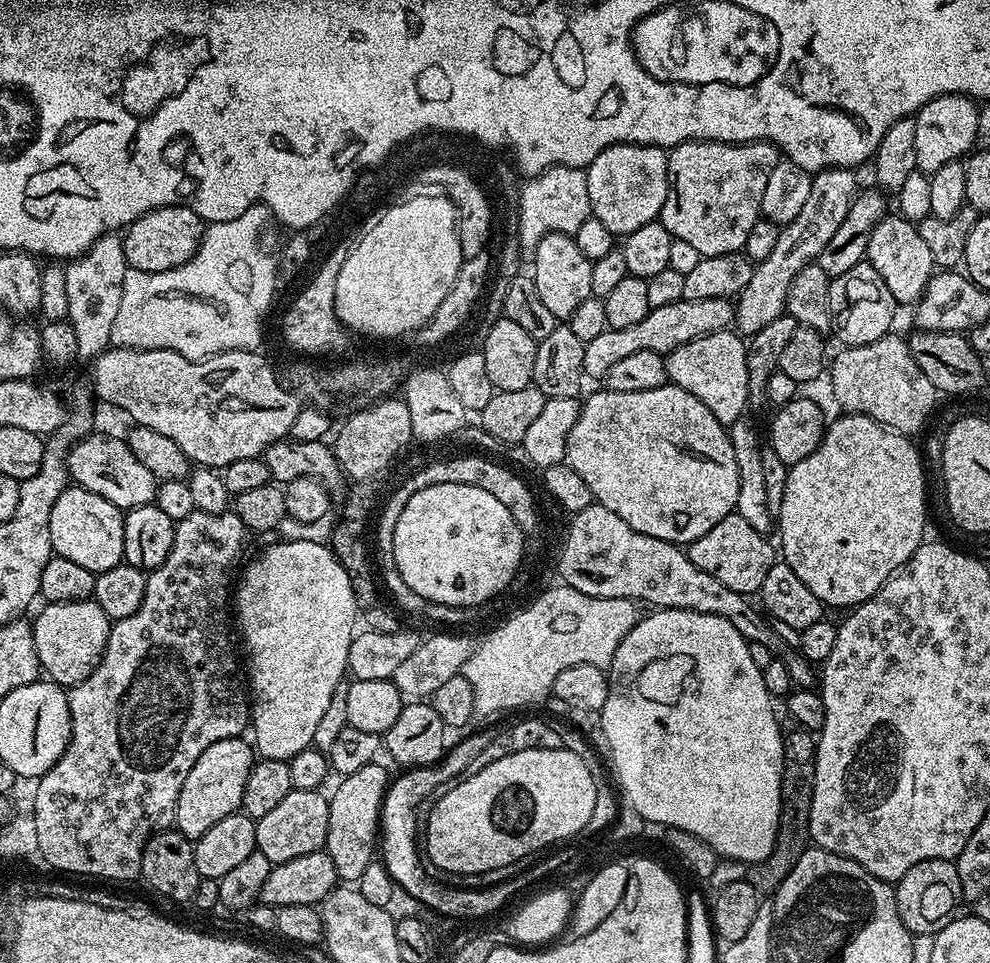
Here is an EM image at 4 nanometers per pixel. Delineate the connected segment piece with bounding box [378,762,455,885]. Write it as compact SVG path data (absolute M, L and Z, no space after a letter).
M448 762L428 764L424 768L410 768L401 771L401 776L391 781L380 811L380 834L378 837L378 856L386 866L390 878L400 885L400 872L412 868L422 859L422 848L416 845L416 820L427 821L429 811L435 800L455 786L454 776L448 778Z

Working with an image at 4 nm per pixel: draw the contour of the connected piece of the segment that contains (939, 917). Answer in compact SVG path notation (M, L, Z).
M927 860L910 866L902 878L895 881L898 914L913 936L935 936L951 920L956 919L962 908L964 891L958 878L958 870L951 860Z

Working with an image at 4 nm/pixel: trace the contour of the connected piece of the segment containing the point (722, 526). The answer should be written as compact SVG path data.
M733 514L722 518L718 526L706 530L702 538L687 545L686 551L690 562L694 562L698 570L706 570L706 574L718 578L718 582L730 586L730 590L756 594L759 593L762 582L766 582L766 574L770 574L770 566L778 560L777 549L773 541L771 544L768 539L765 533L754 530L754 526L746 522L746 518Z

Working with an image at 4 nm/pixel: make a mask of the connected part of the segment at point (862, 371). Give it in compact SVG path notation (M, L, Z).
M889 334L866 346L841 347L836 357L831 357L832 396L845 413L868 416L884 428L891 428L901 436L911 437L928 420L936 404L936 387L918 370L918 362L908 349L908 341L902 335Z

